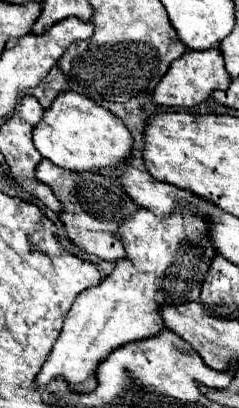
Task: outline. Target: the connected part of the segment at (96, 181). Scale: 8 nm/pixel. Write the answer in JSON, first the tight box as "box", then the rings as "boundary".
{"box":[36,158,140,262],"boundary":[[[46,158],[38,164],[36,174],[38,174],[38,180],[42,180],[44,184],[50,184],[50,188],[62,202],[64,212],[60,218],[66,224],[68,238],[76,246],[110,262],[118,262],[122,260],[122,256],[126,258],[124,246],[116,238],[116,230],[126,218],[136,214],[140,206],[122,190],[120,184],[116,184],[112,178],[98,172],[66,172],[56,164],[50,164],[50,160]]]}

